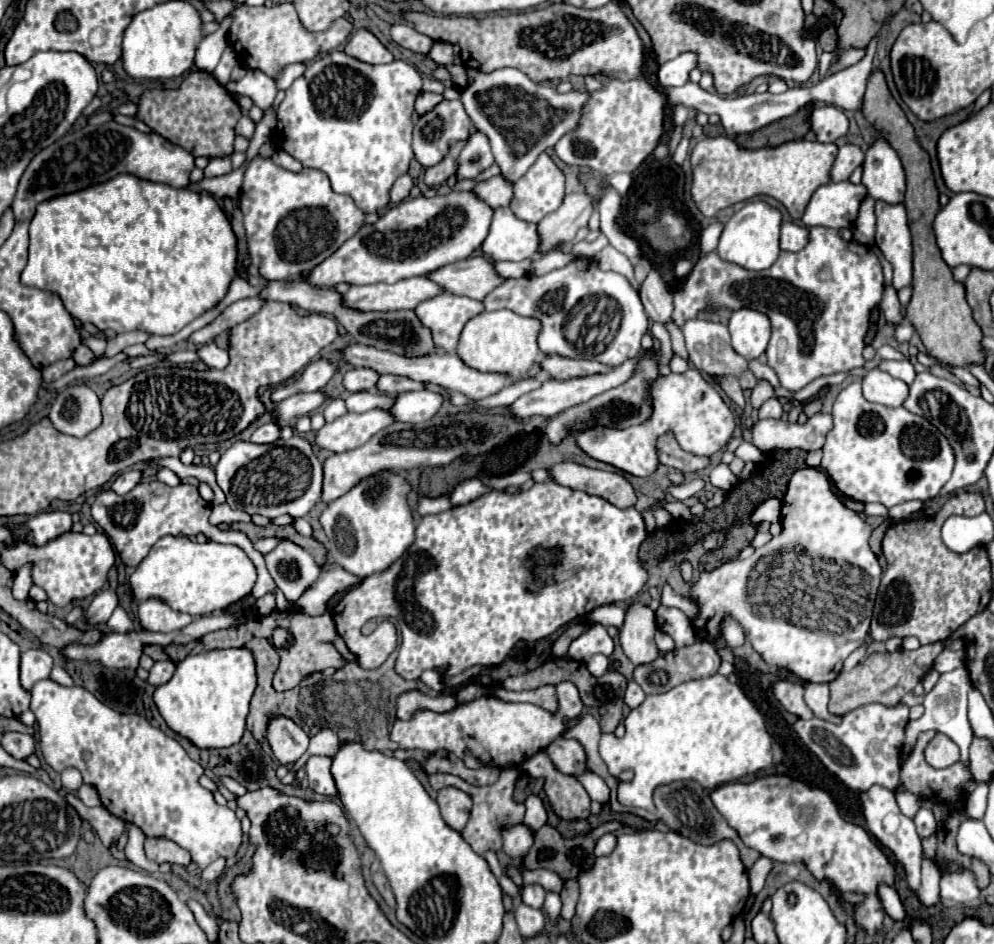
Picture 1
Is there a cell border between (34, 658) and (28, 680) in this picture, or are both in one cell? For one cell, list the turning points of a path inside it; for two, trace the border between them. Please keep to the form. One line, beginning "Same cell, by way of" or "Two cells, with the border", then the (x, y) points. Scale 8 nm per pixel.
Same cell, by way of (25, 668)

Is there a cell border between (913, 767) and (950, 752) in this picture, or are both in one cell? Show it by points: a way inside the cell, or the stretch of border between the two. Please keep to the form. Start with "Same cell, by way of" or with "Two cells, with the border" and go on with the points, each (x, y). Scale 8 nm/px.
Two cells, with the border (938, 732), (924, 748), (923, 755), (925, 761), (935, 769), (944, 769), (960, 762)

